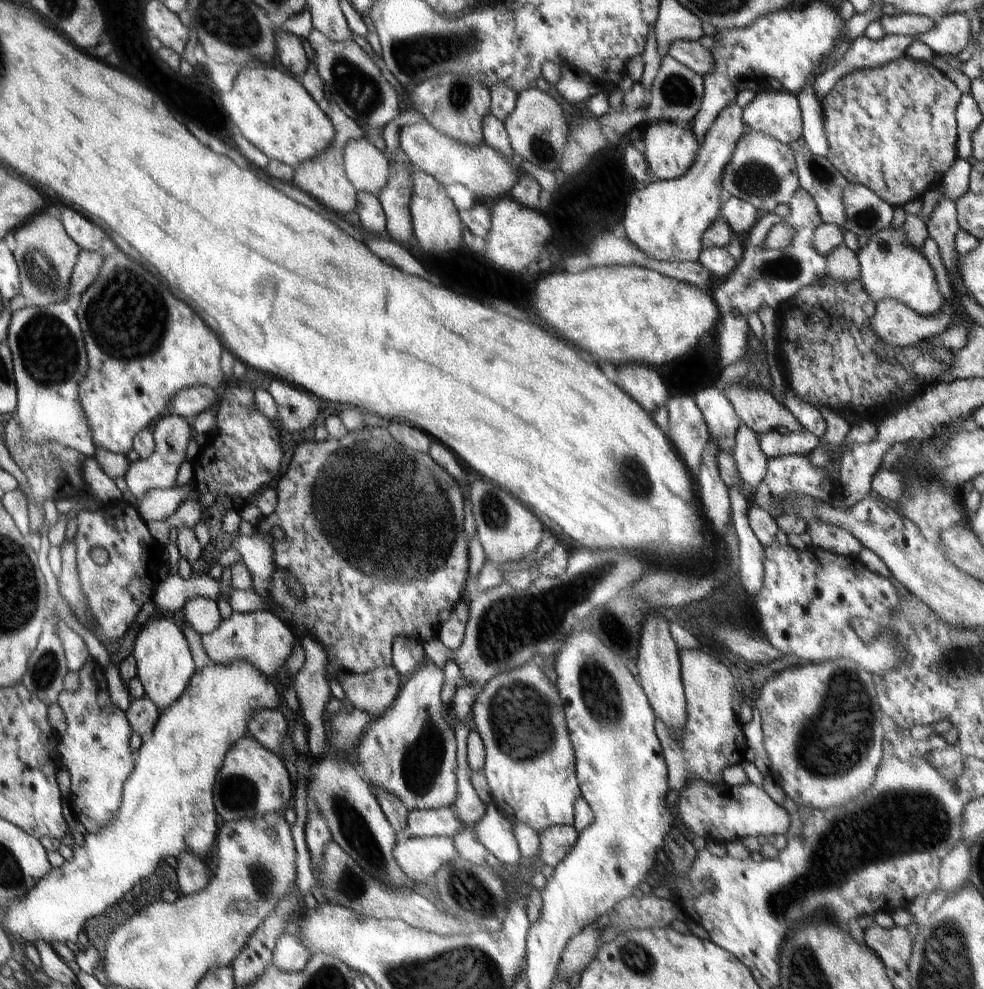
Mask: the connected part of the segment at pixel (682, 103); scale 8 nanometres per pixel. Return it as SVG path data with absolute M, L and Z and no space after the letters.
M666 55L661 58L661 66L650 88L651 102L644 107L647 124L668 121L689 126L700 110L703 99L703 76L692 72L687 66L680 64L675 58Z

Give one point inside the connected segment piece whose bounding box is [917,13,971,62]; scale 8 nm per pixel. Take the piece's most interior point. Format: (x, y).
(951, 35)

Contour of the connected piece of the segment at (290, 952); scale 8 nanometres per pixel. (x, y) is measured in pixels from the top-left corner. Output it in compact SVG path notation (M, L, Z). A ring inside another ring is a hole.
M292 930L280 935L273 952L273 965L287 973L300 972L308 960L309 950L297 939Z

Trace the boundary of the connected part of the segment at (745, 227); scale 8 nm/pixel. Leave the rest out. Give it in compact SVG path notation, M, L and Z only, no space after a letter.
M736 197L722 199L719 216L730 225L735 236L748 232L756 224L756 208Z

